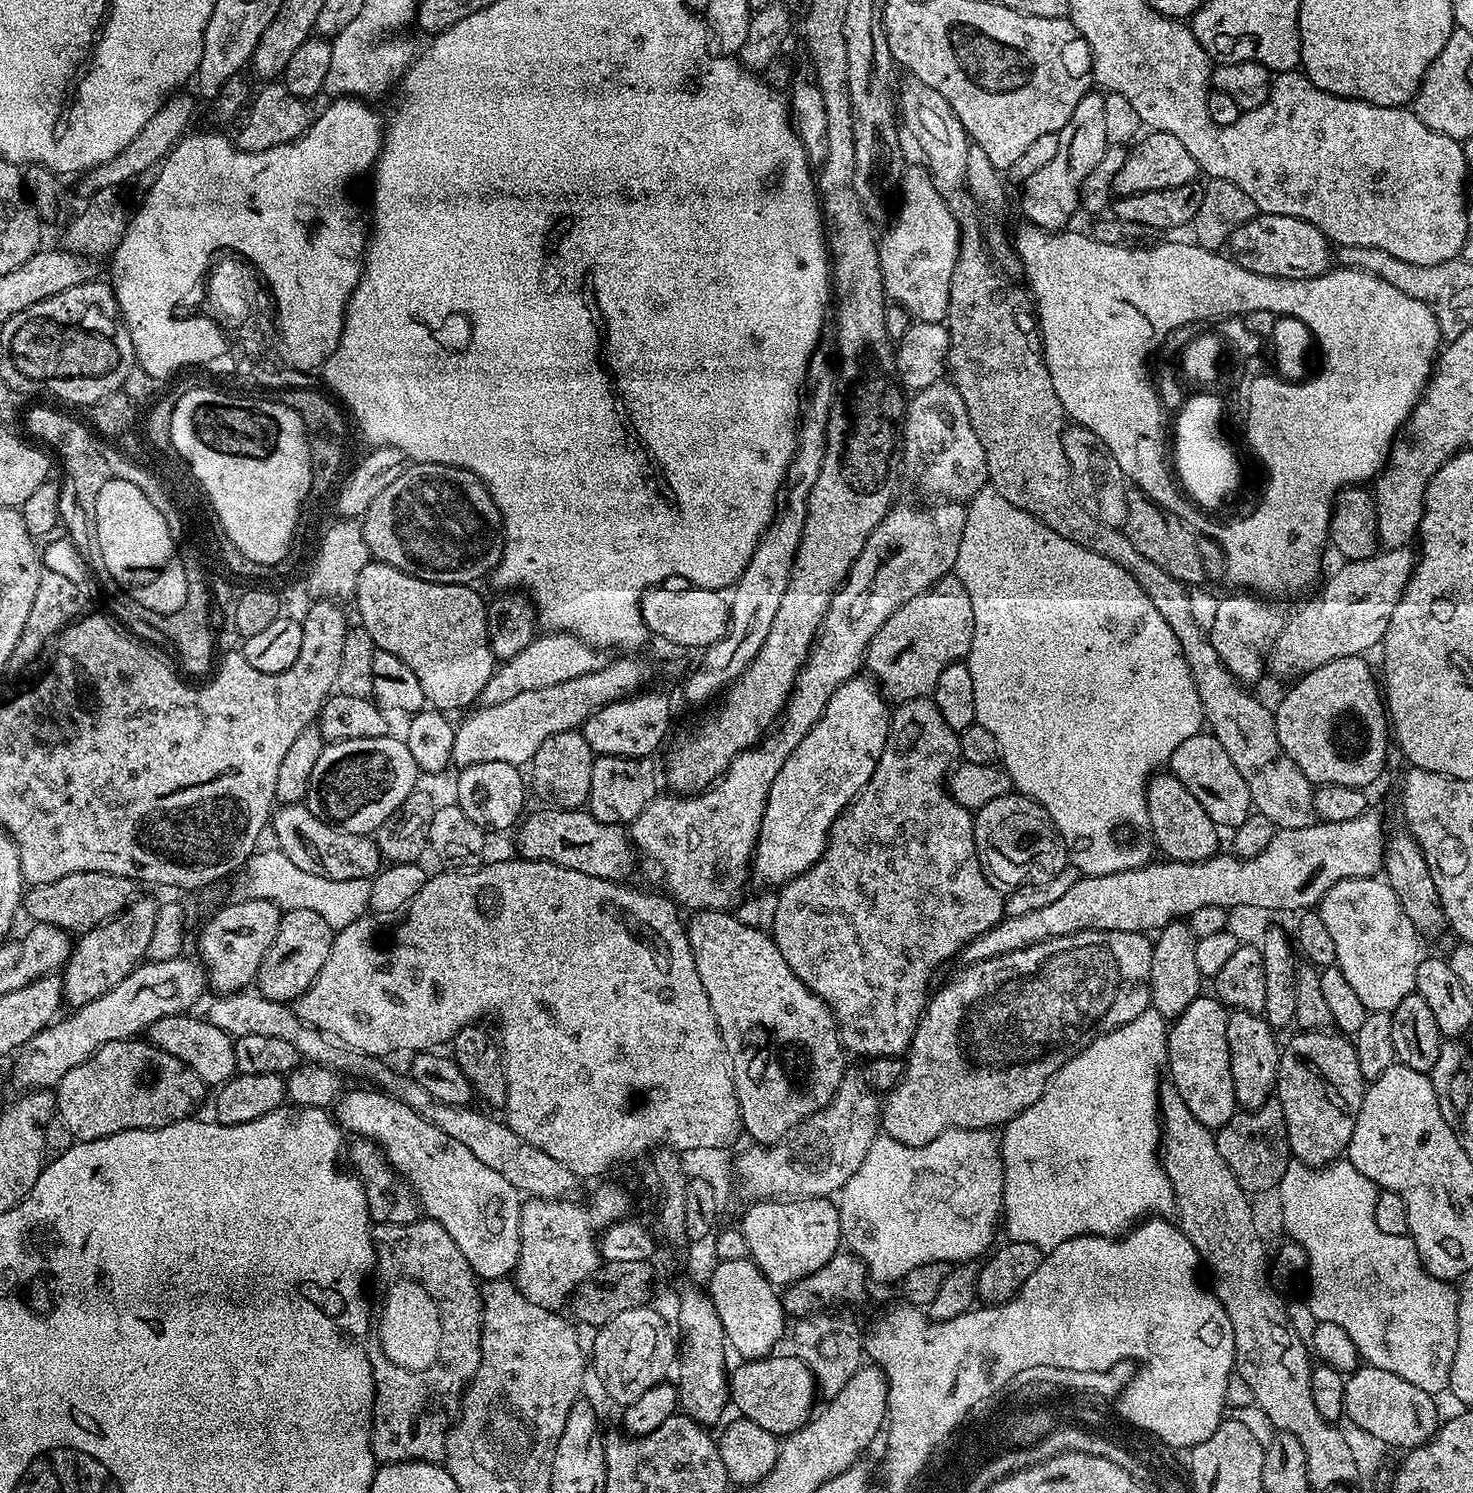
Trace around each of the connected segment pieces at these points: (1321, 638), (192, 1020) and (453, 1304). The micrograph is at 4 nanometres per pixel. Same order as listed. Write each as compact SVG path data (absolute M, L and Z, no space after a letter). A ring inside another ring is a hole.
M1407 547L1380 550L1375 556L1365 560L1349 560L1341 563L1341 568L1328 581L1325 579L1319 585L1320 593L1313 600L1302 605L1296 613L1292 612L1287 617L1287 623L1281 630L1281 636L1270 655L1270 672L1276 676L1299 678L1305 672L1312 672L1318 666L1331 660L1368 654L1375 644L1377 647L1383 641L1386 626L1390 626L1390 618L1394 614L1394 606L1398 606L1398 602L1410 582L1416 562L1417 557L1414 555L1413 549Z
M196 1014L167 1016L154 1022L147 1028L147 1039L156 1048L166 1050L166 1054L174 1054L178 1062L186 1062L186 1066L190 1066L190 1070L194 1070L194 1074L198 1074L198 1078L202 1078L205 1085L222 1085L237 1075L234 1062L235 1039L218 1030L218 1026L211 1024L208 1019L200 1017L199 1020L192 1015Z
M421 1218L413 1224L377 1224L372 1230L372 1245L376 1251L376 1264L384 1264L388 1272L392 1272L392 1264L396 1264L396 1272L408 1272L408 1276L420 1276L432 1292L436 1292L436 1300L440 1300L440 1308L444 1308L444 1320L448 1320L448 1368L444 1372L436 1372L436 1376L420 1376L420 1380L404 1380L404 1376L392 1376L392 1364L380 1356L380 1352L372 1352L370 1366L372 1381L376 1394L372 1398L372 1453L377 1465L397 1464L403 1460L424 1460L428 1464L443 1461L446 1450L446 1438L457 1419L457 1409L465 1391L466 1381L478 1370L480 1365L480 1331L484 1329L486 1305L482 1300L476 1304L476 1298L482 1294L482 1284L475 1270L466 1262L462 1250L446 1234L444 1227L437 1220ZM424 1408L451 1408L450 1412L424 1412Z

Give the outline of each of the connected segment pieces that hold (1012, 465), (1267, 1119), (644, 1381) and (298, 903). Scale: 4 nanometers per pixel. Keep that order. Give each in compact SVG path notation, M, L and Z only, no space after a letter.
M908 78L905 81L905 84L898 88L899 119L906 132L908 127L909 134L924 151L924 156L928 159L928 175L934 182L936 193L940 195L942 202L946 202L950 214L954 214L960 227L960 253L958 262L954 262L954 274L950 277L950 306L946 317L950 338L947 371L950 373L951 383L956 385L958 394L962 394L962 402L966 402L970 426L974 426L974 434L978 434L978 442L982 442L982 450L986 450L990 487L998 490L998 494L1002 494L1006 502L1026 510L1026 514L1038 518L1062 538L1094 554L1102 554L1102 558L1110 558L1110 562L1122 566L1122 570L1130 573L1176 635L1180 650L1190 666L1198 698L1202 702L1204 723L1210 729L1211 735L1216 736L1218 742L1222 742L1222 750L1230 754L1230 762L1234 762L1238 774L1242 774L1246 787L1250 790L1253 809L1265 815L1277 829L1308 827L1316 816L1312 801L1314 786L1306 778L1306 774L1298 770L1294 758L1290 758L1290 754L1282 750L1282 742L1278 742L1273 709L1267 708L1258 697L1251 696L1248 693L1251 691L1232 676L1208 640L1205 629L1200 629L1200 624L1196 621L1196 612L1192 609L1192 600L1188 597L1189 589L1181 580L1175 580L1173 576L1166 574L1162 566L1154 566L1150 558L1138 554L1138 550L1134 550L1134 542L1130 542L1121 529L1098 522L1098 518L1091 516L1076 499L1068 478L1068 459L1062 446L1066 427L1064 407L1062 402L1058 402L1058 394L1054 394L1054 382L1050 382L1050 370L1044 361L1034 300L1022 284L1004 284L1003 274L996 269L996 264L992 261L995 260L993 253L988 251L988 246L984 243L984 228L982 223L980 224L982 216L966 182L966 158L970 143L966 130L962 122L958 122L958 114L950 110L950 102L946 102L946 98L938 94L938 90L926 86L926 82L921 80Z
M1273 1098L1257 1108L1237 1111L1215 1133L1215 1138L1218 1154L1226 1158L1226 1166L1230 1166L1244 1192L1255 1194L1279 1189L1290 1159L1286 1114L1279 1100Z
M645 1306L626 1310L595 1329L592 1348L590 1344L590 1364L596 1367L600 1384L614 1403L619 1406L633 1404L642 1394L669 1379L668 1371L671 1368L673 1371L678 1360L678 1340L673 1325L669 1324L662 1313Z
M275 846L268 849L257 850L252 853L248 863L242 869L240 881L236 884L236 900L265 900L274 902L274 906L280 908L281 913L290 910L314 910L314 914L320 915L324 921L330 922L333 930L339 930L350 926L350 922L365 919L370 902L370 883L362 878L350 878L349 880L335 880L334 878L322 878L322 874L309 874L306 870L298 870L294 862L286 858L286 854Z

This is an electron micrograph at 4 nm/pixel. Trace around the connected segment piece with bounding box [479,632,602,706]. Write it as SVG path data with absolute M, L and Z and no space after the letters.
M548 632L537 635L522 654L514 654L514 658L503 661L498 671L492 675L490 682L482 690L479 703L487 706L506 702L522 694L522 690L542 690L546 686L558 686L562 682L570 682L570 678L578 678L582 674L596 672L602 667L601 653L591 644L583 644L577 636L562 632Z

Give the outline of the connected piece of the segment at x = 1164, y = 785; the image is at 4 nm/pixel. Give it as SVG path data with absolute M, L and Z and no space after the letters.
M1164 770L1153 775L1146 790L1146 810L1148 811L1147 831L1152 831L1156 844L1165 853L1167 859L1178 862L1202 862L1217 855L1221 833L1218 826L1202 810L1202 802L1178 782L1178 778L1171 771Z

